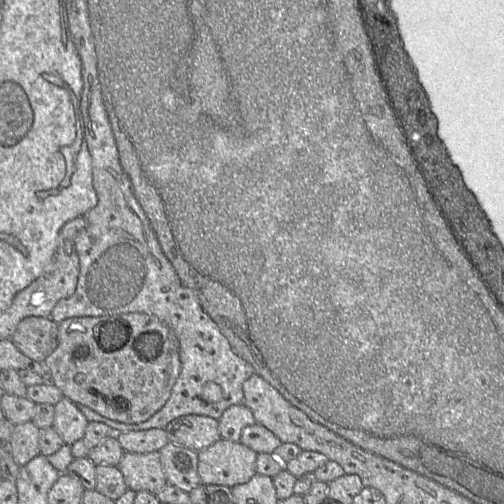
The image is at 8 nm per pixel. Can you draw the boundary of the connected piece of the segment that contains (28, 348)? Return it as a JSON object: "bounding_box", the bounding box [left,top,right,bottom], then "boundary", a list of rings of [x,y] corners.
{"bounding_box":[10,316,58,362],"boundary":[[[28,316],[18,323],[10,339],[22,354],[44,362],[58,345],[58,325],[50,316]]]}

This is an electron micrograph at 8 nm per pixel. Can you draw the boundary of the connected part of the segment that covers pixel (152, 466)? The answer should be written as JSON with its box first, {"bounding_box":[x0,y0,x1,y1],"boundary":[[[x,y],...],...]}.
{"bounding_box":[117,452,167,495],"boundary":[[[125,452],[117,466],[128,489],[157,495],[167,484],[159,452]]]}

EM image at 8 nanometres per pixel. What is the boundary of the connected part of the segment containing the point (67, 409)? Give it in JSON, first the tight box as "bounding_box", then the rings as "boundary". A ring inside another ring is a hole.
{"bounding_box":[53,398,89,445],"boundary":[[[62,398],[54,406],[53,428],[64,444],[72,445],[80,440],[86,431],[89,421],[78,406],[67,398]]]}

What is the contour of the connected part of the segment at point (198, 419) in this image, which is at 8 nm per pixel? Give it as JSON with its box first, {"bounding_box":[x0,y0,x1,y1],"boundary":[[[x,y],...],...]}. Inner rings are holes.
{"bounding_box":[165,414,221,451],"boundary":[[[197,414],[174,419],[165,427],[165,431],[169,442],[194,451],[200,451],[221,438],[218,419]]]}

